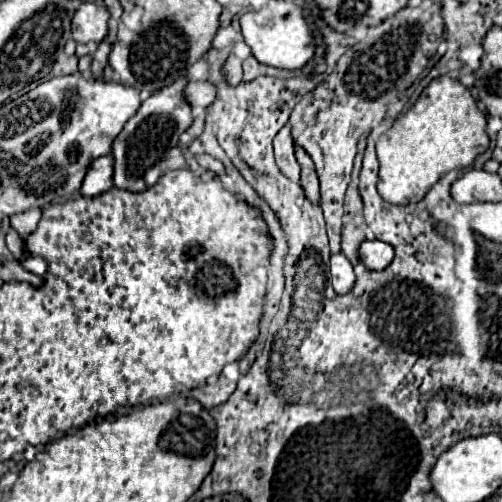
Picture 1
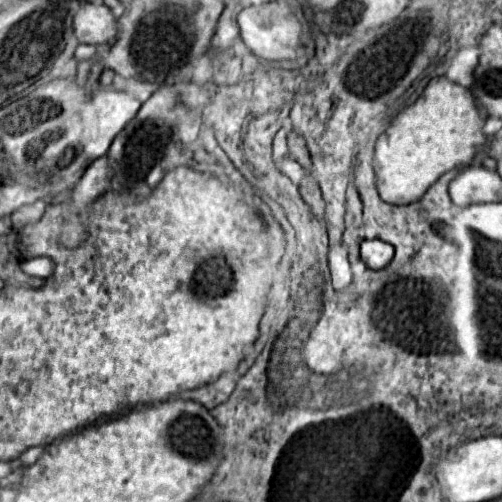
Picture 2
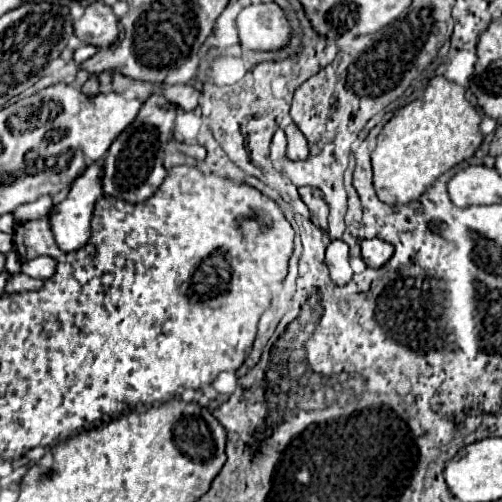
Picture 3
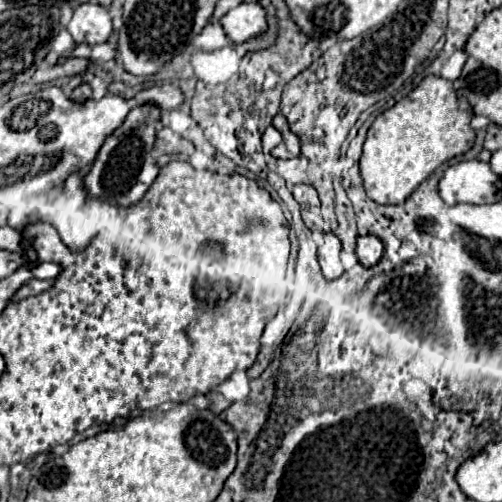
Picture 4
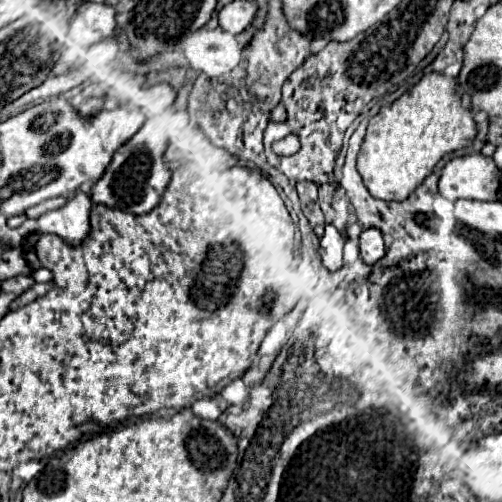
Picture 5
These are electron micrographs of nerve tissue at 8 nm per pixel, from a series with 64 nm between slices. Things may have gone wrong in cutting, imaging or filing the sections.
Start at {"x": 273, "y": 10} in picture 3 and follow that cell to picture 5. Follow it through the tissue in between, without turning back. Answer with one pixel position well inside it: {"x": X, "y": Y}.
{"x": 233, "y": 19}

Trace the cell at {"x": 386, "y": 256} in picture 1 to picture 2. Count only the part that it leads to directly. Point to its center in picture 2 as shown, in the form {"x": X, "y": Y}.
{"x": 377, "y": 254}

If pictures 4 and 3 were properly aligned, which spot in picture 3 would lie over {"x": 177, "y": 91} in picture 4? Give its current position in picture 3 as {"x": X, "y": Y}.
{"x": 185, "y": 93}

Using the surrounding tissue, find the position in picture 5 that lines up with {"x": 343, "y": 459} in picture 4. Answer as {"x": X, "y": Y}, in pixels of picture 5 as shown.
{"x": 341, "y": 463}

